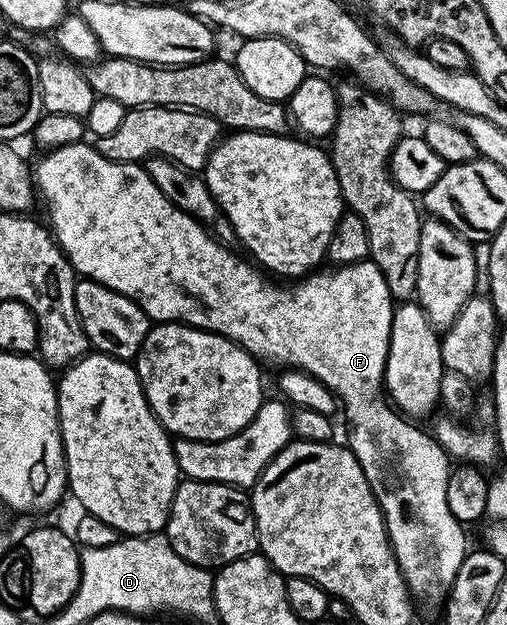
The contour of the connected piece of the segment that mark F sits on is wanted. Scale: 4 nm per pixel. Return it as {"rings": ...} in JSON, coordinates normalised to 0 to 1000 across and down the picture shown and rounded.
{"rings":[[[158,226],[91,240],[73,267],[69,261],[71,310],[97,323],[95,362],[146,435],[266,482],[296,512],[363,517],[442,536],[509,576],[562,581],[554,584],[619,600],[647,619],[665,634],[677,664],[680,658],[688,675],[684,714],[708,738],[759,826],[759,850],[809,954],[824,966],[868,973],[886,957],[905,904],[913,904],[921,886],[919,845],[882,808],[886,726],[844,688],[828,690],[822,685],[828,682],[777,656],[755,630],[779,496],[779,480],[763,462],[763,450],[755,450],[755,437],[748,437],[736,419],[722,418],[649,430],[657,434],[635,440],[611,437],[588,445],[580,459],[552,459],[489,413],[473,414],[446,390],[422,378],[420,384],[387,350],[329,322],[278,261],[223,261],[193,245],[189,234],[174,235],[170,229]]]}

